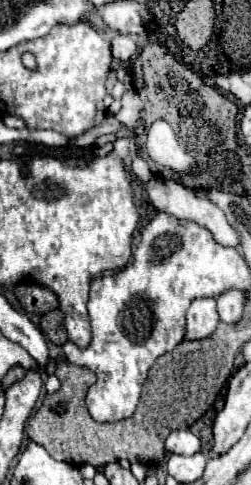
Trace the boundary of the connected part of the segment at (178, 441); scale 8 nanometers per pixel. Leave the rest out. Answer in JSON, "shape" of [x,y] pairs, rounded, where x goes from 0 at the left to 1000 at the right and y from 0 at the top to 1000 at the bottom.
{"shape":[[[745,885],[745,889],[689,889],[681,905],[657,909],[657,926],[673,934],[713,934],[713,938],[777,938],[801,930],[793,905]]]}

